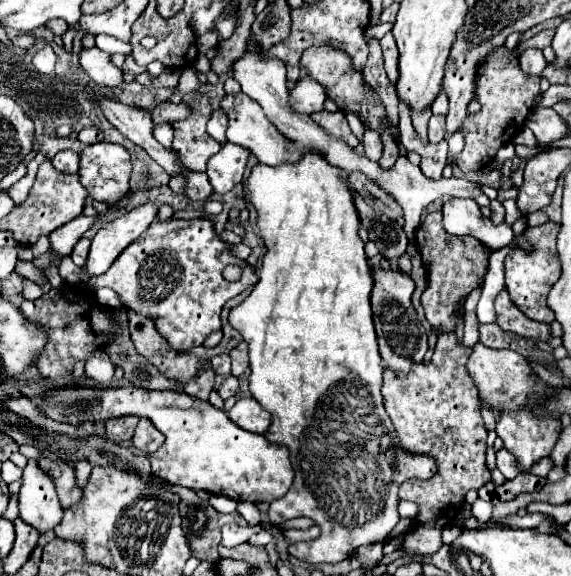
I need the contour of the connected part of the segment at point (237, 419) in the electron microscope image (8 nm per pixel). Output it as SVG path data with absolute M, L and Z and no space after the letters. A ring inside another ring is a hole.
M240 398L230 410L228 410L228 418L254 434L264 434L272 422L270 412L266 412L254 398Z

